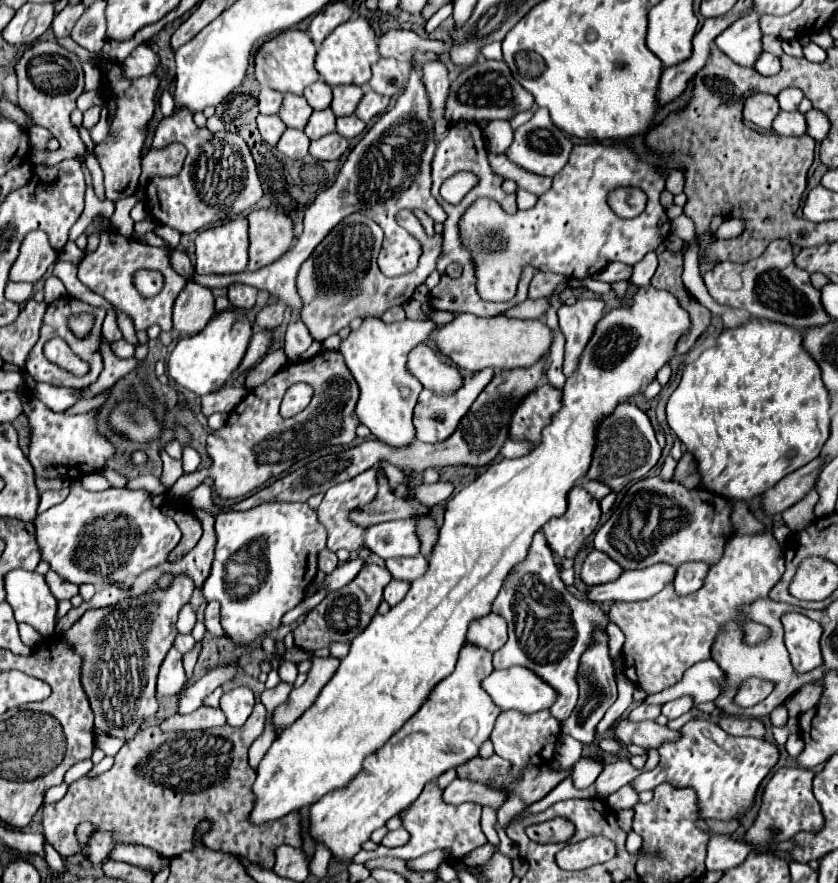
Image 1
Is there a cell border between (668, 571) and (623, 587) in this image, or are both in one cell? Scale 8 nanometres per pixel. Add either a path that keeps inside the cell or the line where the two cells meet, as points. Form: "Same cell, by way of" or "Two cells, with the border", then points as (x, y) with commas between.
Same cell, by way of (644, 577)

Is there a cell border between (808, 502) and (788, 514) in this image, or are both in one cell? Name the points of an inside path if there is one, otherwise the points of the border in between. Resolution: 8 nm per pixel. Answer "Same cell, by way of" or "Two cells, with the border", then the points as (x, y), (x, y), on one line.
Same cell, by way of (798, 508)

